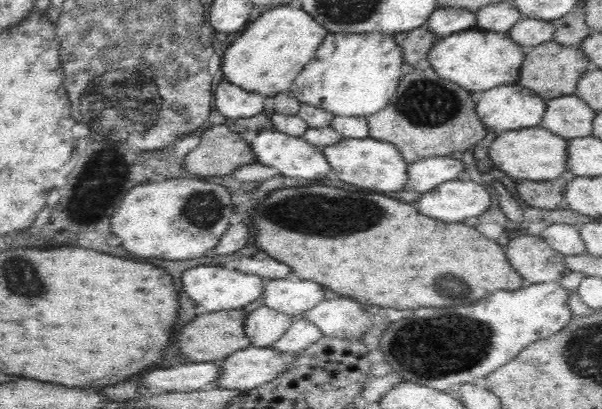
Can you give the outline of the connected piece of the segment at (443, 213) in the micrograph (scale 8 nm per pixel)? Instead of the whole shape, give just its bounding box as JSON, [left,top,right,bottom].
[409,177,493,222]

